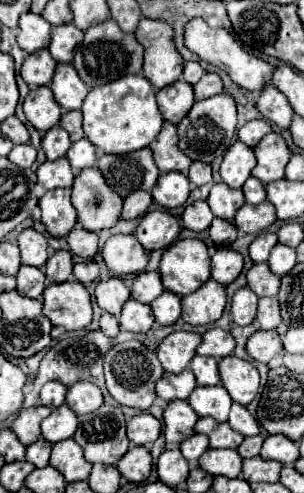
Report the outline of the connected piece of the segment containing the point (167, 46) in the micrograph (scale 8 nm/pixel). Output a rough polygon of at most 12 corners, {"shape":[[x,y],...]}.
{"shape":[[142,17],[142,73],[156,89],[180,79],[170,23]]}

